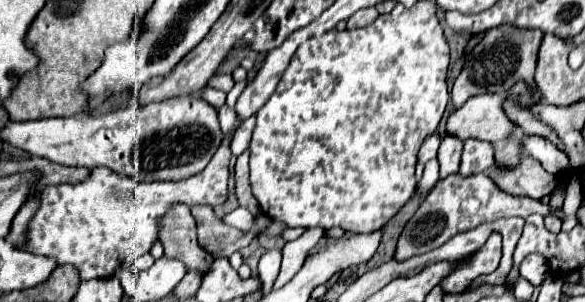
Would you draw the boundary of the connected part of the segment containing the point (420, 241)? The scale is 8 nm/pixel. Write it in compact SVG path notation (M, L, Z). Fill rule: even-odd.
M455 173L455 175L449 175L447 179L437 181L435 189L427 195L427 199L419 205L417 213L403 227L403 231L397 239L393 259L405 261L411 257L411 251L427 251L427 247L441 245L441 243L445 243L445 239L451 239L453 235L465 231L465 227L471 229L471 227L477 227L479 223L495 221L495 219L503 219L503 217L527 218L534 213L547 217L551 213L551 209L549 209L549 205L533 201L529 197L521 199L521 197L513 197L513 195L501 191L485 173L479 173L473 177L463 177L463 175Z

